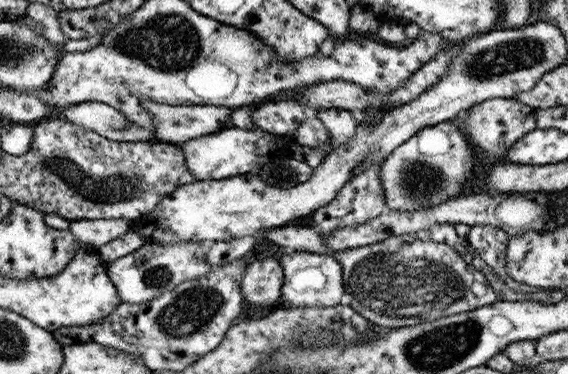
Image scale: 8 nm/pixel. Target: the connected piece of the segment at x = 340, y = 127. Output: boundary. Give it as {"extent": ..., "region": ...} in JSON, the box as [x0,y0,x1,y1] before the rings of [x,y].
{"extent":[315,110,360,145],"region":[[[322,110],[315,113],[325,125],[330,137],[330,145],[347,143],[357,135],[360,120],[356,113],[349,110]]]}

